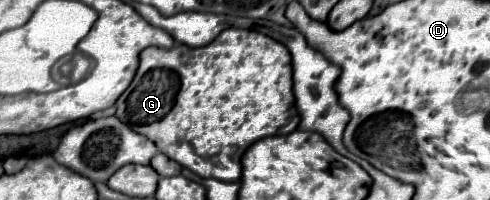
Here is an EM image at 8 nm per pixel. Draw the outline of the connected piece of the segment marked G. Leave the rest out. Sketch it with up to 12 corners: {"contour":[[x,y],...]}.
{"contour":[[254,30],[150,46],[116,116],[202,178],[300,116]]}

